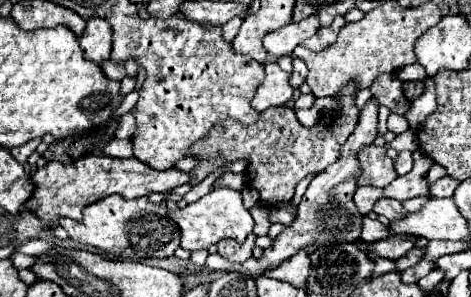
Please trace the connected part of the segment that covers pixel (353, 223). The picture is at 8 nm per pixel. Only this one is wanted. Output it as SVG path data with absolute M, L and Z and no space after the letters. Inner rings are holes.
M371 99L365 105L365 109L359 115L359 123L357 123L355 131L347 137L345 145L341 147L339 159L333 165L329 165L329 169L321 171L309 183L309 187L307 187L307 191L305 191L305 195L303 195L303 199L297 207L297 217L295 217L293 225L283 229L273 239L273 245L263 251L261 259L251 257L249 261L245 261L241 265L233 265L231 261L223 259L219 253L214 253L208 255L205 265L213 271L239 271L239 273L249 275L249 277L259 277L265 271L273 269L273 265L279 265L281 261L287 261L289 257L293 257L293 253L297 253L299 249L305 249L305 253L313 253L313 249L331 245L335 241L341 241L341 237L345 237L351 243L359 241L361 239L363 215L357 213L357 207L355 207L355 201L353 201L353 193L357 189L357 179L361 175L361 163L359 163L357 155L359 155L361 149L369 147L377 137L377 107L379 107L379 103L375 99Z

